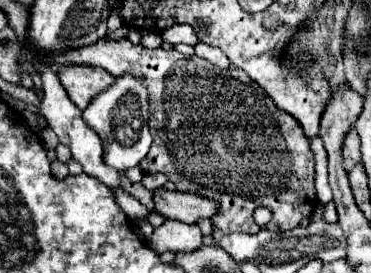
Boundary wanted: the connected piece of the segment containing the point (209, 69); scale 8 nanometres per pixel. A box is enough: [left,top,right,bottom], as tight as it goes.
[52,38,316,244]

